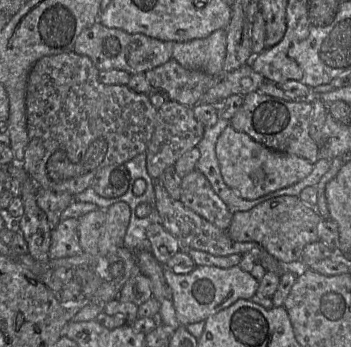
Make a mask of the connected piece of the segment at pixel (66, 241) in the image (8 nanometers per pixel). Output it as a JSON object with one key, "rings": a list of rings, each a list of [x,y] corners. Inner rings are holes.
{"rings":[[[70,218],[60,221],[51,231],[49,259],[73,257],[84,253],[79,241],[79,220]]]}

